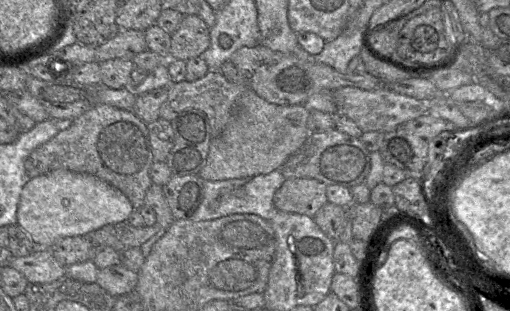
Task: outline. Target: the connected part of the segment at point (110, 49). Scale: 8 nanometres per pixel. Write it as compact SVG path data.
M120 30L113 38L95 48L95 61L102 63L110 59L132 60L133 57L146 49L145 33L139 30Z

